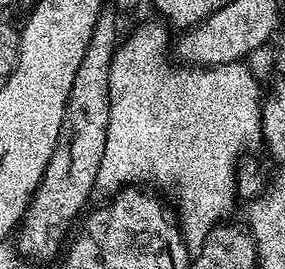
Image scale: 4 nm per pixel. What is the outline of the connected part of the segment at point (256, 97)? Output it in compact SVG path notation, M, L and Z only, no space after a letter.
M146 22L136 27L127 38L125 35L112 56L112 72L108 72L108 141L104 144L104 160L100 160L96 187L99 191L107 190L107 195L113 196L135 184L174 186L178 193L176 217L182 228L182 238L191 251L196 252L234 206L242 153L262 142L264 94L258 91L259 75L242 60L213 68L177 70L174 66L166 66L166 49L169 46L171 49L172 38L170 42L166 35L167 27L158 22Z

